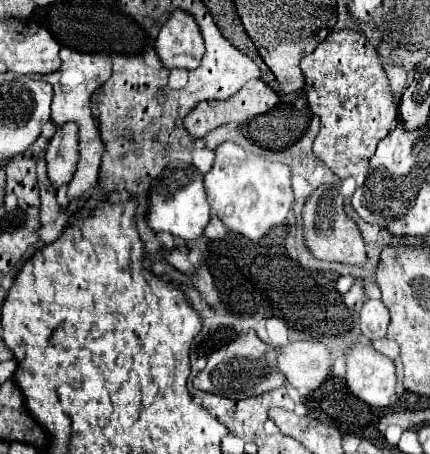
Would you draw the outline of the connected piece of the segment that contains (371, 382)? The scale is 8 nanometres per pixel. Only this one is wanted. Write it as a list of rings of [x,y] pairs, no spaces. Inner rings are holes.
[[[357,343],[347,355],[345,381],[351,393],[371,407],[387,407],[395,395],[395,363],[367,343]]]

